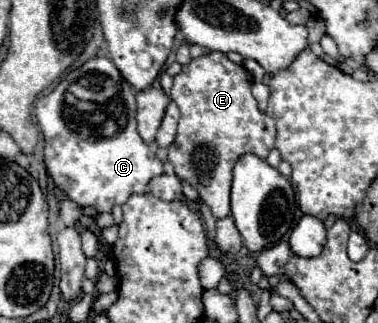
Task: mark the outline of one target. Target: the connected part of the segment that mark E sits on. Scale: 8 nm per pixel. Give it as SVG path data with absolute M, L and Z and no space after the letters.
M212 52L182 66L170 90L182 116L178 136L168 148L168 160L174 164L176 176L200 192L216 218L230 214L230 182L236 160L246 152L266 158L276 142L276 126L258 110L250 88L252 74L242 64L230 62L222 52Z

